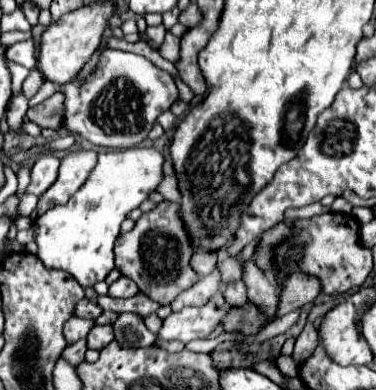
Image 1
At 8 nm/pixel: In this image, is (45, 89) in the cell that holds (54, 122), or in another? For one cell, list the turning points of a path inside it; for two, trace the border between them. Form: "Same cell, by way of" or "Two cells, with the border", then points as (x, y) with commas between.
Two cells, with the border (39, 108), (42, 102), (45, 102), (46, 100), (48, 100), (48, 98), (51, 98), (57, 91), (59, 91)

